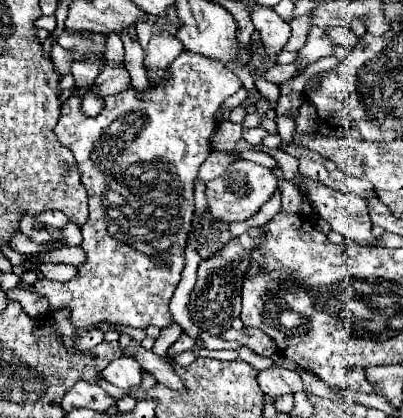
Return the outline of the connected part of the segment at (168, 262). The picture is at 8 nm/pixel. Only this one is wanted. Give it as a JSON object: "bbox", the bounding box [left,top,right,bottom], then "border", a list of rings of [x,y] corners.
{"bbox":[18,49,241,329],"border":[[[187,49],[171,63],[171,69],[167,69],[167,81],[163,81],[163,85],[155,85],[155,81],[149,81],[149,87],[143,91],[137,91],[133,85],[129,85],[123,93],[111,95],[103,99],[103,111],[95,117],[83,117],[81,112],[81,96],[70,96],[63,104],[59,125],[55,127],[55,135],[59,137],[59,141],[69,147],[75,155],[75,161],[79,165],[79,173],[81,173],[81,181],[83,187],[89,195],[89,219],[85,221],[85,225],[81,227],[83,231],[83,243],[81,249],[85,251],[87,259],[83,265],[77,267],[77,275],[71,281],[59,283],[59,281],[40,281],[39,279],[33,284],[21,283],[18,287],[37,293],[47,301],[51,309],[61,309],[61,307],[69,307],[71,309],[71,319],[75,329],[85,329],[91,327],[99,321],[111,321],[111,323],[123,323],[123,325],[131,325],[131,327],[141,327],[145,329],[147,325],[157,325],[157,327],[165,327],[173,321],[171,313],[169,313],[169,299],[173,297],[173,291],[181,279],[181,271],[185,267],[185,245],[187,245],[187,235],[191,231],[191,219],[193,219],[193,191],[195,191],[195,179],[197,179],[197,169],[199,165],[207,159],[207,155],[211,153],[211,133],[217,127],[215,121],[215,113],[219,111],[219,107],[223,105],[223,101],[227,97],[231,97],[237,89],[241,87],[241,79],[237,75],[233,75],[223,63],[211,61],[209,57],[199,57],[197,53],[187,53]]]}

